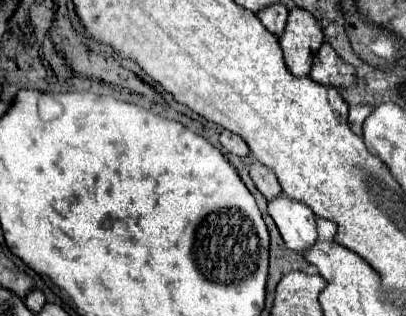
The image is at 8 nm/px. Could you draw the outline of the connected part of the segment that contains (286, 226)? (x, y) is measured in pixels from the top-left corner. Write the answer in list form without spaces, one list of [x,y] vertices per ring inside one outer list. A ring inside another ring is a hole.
[[[279,195],[269,201],[269,215],[275,219],[279,233],[291,251],[305,253],[317,241],[315,215],[307,205],[297,203],[287,195]]]

